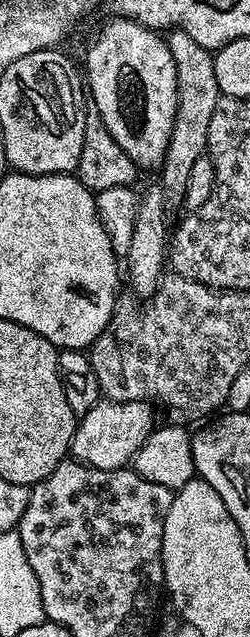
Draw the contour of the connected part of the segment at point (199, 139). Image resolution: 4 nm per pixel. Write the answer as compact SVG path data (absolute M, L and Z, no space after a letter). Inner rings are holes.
M177 29L167 35L166 41L170 56L174 56L174 72L178 76L178 108L158 182L164 191L165 203L169 207L179 207L184 201L190 171L194 169L198 159L205 157L210 136L210 119L214 117L214 108L222 95L218 80L214 80L213 51L202 48L198 40L193 40L191 36L186 36L186 32Z

